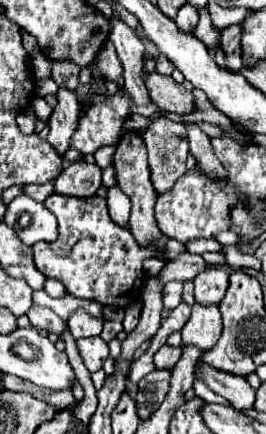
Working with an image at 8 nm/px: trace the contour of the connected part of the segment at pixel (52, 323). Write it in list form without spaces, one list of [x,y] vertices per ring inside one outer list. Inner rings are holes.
[[[31,305],[31,309],[27,311],[27,317],[31,321],[31,325],[35,329],[43,329],[47,333],[57,333],[61,335],[63,329],[65,329],[65,321],[61,317],[57,317],[51,309],[47,307],[41,307],[41,305]]]

